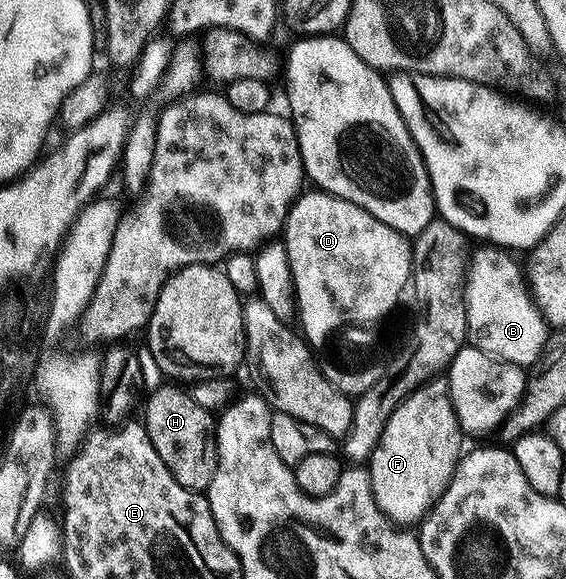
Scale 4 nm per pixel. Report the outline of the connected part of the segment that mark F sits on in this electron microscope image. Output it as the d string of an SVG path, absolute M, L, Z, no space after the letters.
M434 377L416 387L397 406L395 413L391 413L367 460L369 489L379 509L388 519L398 525L413 525L428 512L446 474L441 451L455 446L457 435L459 436L457 418L444 378Z

